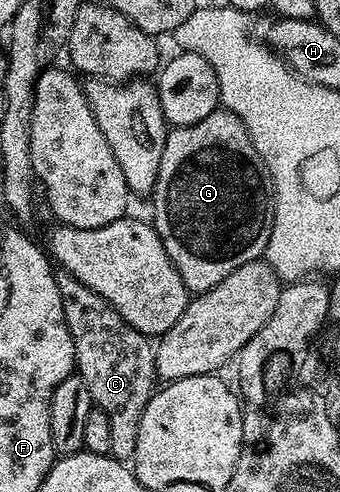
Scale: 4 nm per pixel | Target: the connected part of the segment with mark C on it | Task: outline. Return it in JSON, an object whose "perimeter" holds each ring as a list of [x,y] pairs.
{"perimeter":[[[59,273],[55,280],[65,309],[65,325],[69,325],[69,337],[73,337],[75,371],[85,381],[92,404],[109,417],[110,456],[120,461],[134,460],[141,413],[145,413],[145,405],[157,390],[152,340],[133,329],[105,297],[93,293],[89,285],[81,285],[77,277]]]}

